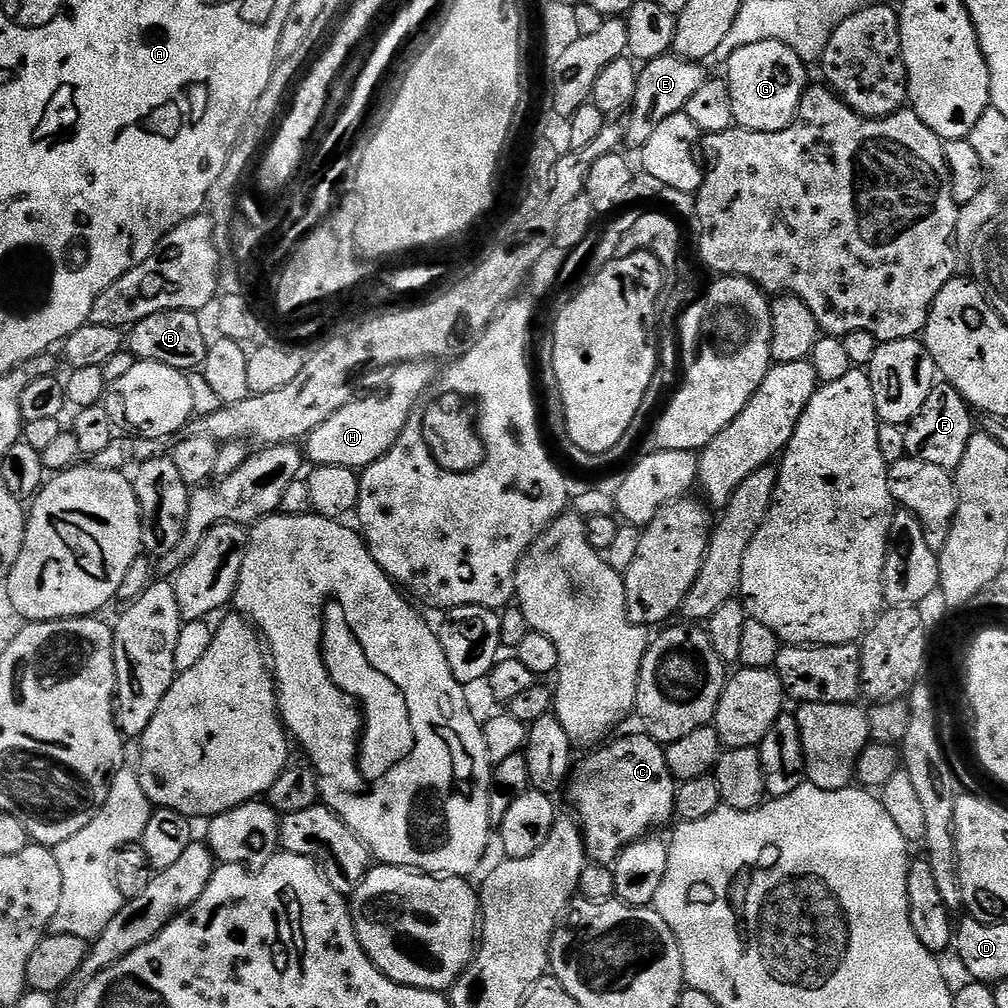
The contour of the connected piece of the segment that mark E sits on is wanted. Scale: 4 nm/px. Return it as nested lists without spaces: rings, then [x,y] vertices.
[[[669,54],[647,61],[639,69],[636,92],[630,105],[632,117],[626,123],[626,140],[632,143],[636,150],[643,149],[644,144],[654,134],[658,122],[676,112],[683,112],[691,95],[702,86],[706,78],[705,65],[695,60],[685,60],[682,56]]]

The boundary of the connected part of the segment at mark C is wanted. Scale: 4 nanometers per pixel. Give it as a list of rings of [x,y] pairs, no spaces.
[[[637,730],[633,736],[620,736],[609,739],[603,746],[589,751],[584,761],[577,763],[570,773],[570,783],[567,785],[566,793],[572,799],[572,804],[576,807],[575,815],[578,817],[578,823],[584,833],[584,849],[588,852],[589,861],[605,866],[615,865],[616,859],[624,848],[629,848],[635,840],[642,840],[653,830],[660,830],[663,824],[671,825],[676,816],[676,786],[677,780],[670,774],[670,766],[666,766],[666,754],[664,753],[665,745],[660,744],[654,738],[650,738],[643,731]]]

